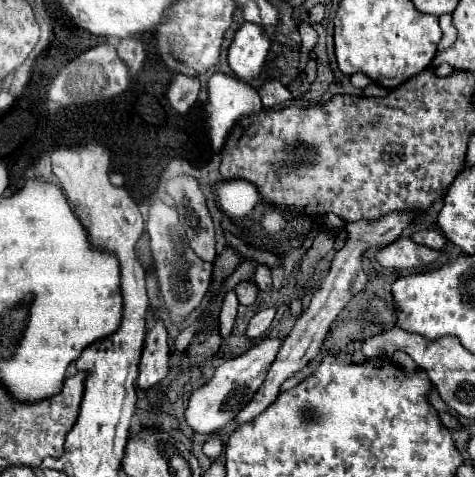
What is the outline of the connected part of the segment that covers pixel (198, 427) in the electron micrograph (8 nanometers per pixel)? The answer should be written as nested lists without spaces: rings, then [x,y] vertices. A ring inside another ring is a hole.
[[[269,338],[269,340],[259,342],[257,346],[241,354],[239,358],[225,360],[215,370],[215,376],[205,386],[197,388],[191,394],[191,400],[185,412],[185,422],[199,434],[213,434],[219,428],[223,428],[227,422],[231,422],[237,416],[237,412],[245,406],[245,402],[249,404],[251,396],[255,396],[255,392],[261,388],[281,344],[283,344],[281,338]]]

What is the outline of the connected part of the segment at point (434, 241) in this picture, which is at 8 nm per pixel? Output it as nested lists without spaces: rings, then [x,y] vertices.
[[[421,230],[421,232],[413,232],[411,234],[411,240],[417,242],[417,244],[425,244],[427,248],[431,250],[441,250],[443,244],[445,244],[445,238],[441,232],[435,232],[435,230]]]

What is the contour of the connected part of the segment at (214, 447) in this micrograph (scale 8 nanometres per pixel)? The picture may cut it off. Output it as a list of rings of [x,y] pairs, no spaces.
[[[211,436],[203,442],[203,454],[211,460],[219,460],[223,454],[223,440],[219,436]]]

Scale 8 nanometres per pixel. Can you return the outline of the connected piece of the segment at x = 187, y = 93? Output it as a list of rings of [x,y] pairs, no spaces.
[[[177,74],[167,86],[165,97],[177,112],[185,114],[197,102],[199,90],[201,90],[201,84],[197,78]]]

